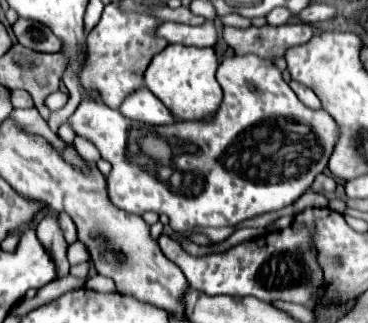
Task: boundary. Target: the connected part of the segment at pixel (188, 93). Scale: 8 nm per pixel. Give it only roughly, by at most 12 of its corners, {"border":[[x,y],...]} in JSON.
{"border":[[169,44],[145,86],[179,118],[213,114],[213,48]]}

